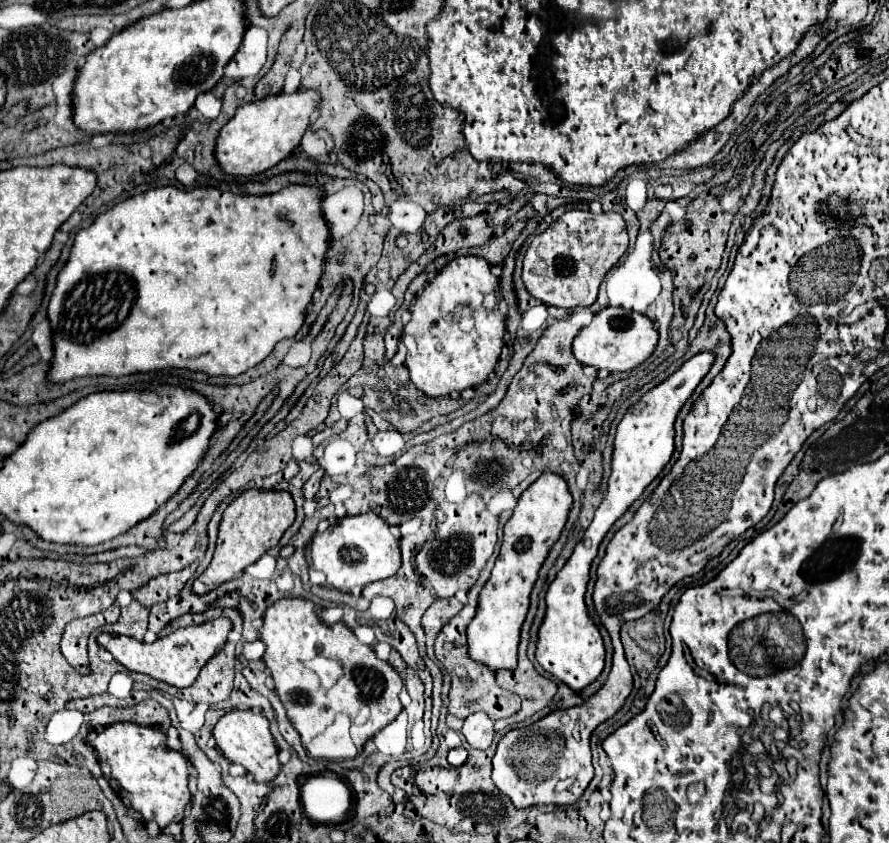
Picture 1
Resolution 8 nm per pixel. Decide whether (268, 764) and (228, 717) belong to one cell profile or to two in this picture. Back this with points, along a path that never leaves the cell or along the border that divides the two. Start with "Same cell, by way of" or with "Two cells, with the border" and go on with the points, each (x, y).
Same cell, by way of (245, 738)

